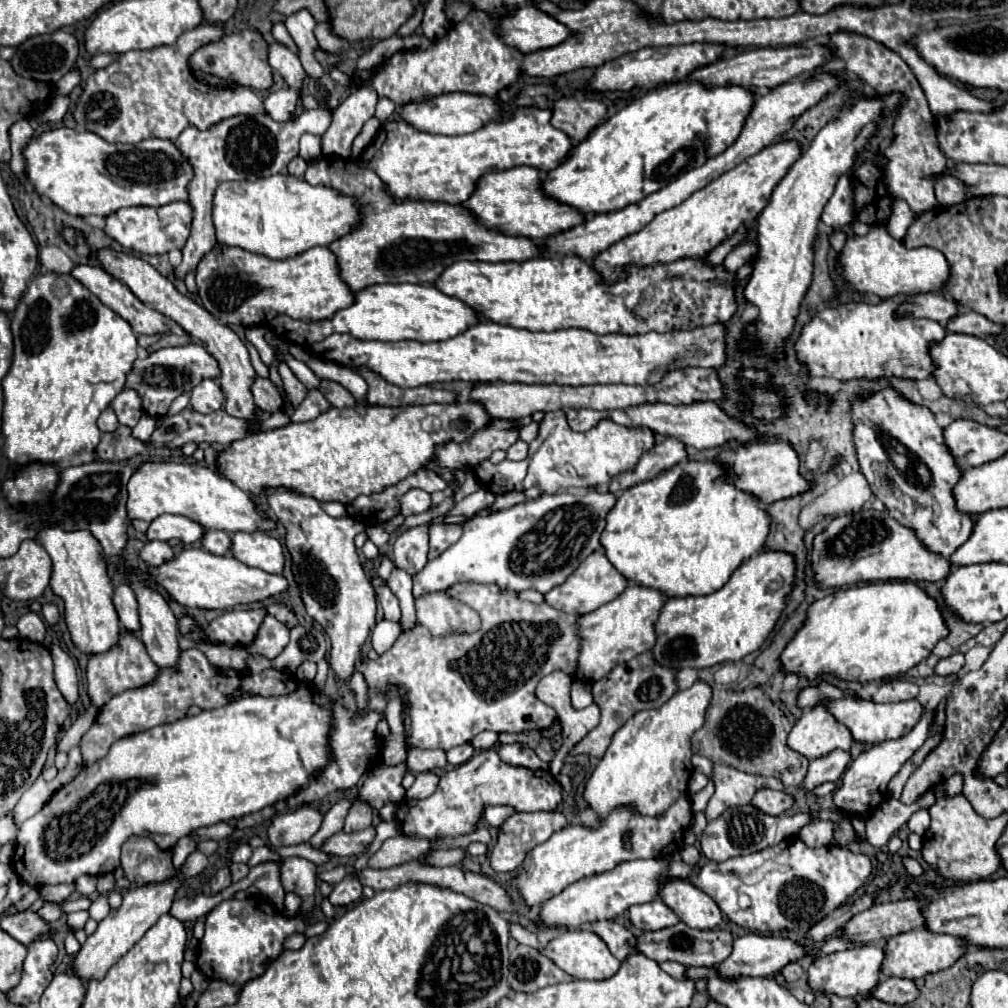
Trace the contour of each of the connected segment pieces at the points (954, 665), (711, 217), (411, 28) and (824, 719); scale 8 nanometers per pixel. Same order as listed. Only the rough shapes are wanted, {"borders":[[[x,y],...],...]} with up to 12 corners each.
{"borders":[[[963,654],[939,660],[935,674],[957,674],[965,662]],[[779,140],[601,252],[623,264],[707,256],[761,214],[799,160]],[[425,4],[417,6],[413,18],[399,28],[403,36],[413,34],[419,26]],[[805,710],[787,738],[809,760],[849,752],[851,732],[825,710]]]}

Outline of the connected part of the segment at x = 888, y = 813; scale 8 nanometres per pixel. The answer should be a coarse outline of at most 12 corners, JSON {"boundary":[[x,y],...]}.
{"boundary":[[925,792],[907,806],[895,798],[865,820],[867,842],[881,848],[911,818],[935,802]]}

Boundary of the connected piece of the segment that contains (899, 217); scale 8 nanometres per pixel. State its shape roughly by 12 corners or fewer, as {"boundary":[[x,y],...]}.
{"boundary":[[895,200],[895,212],[887,230],[903,240],[915,220],[905,200]]}

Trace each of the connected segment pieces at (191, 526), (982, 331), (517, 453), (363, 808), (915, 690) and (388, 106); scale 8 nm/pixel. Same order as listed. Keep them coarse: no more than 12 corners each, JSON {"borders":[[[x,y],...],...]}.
{"borders":[[[159,516],[147,538],[199,542],[205,528],[185,516]],[[967,310],[947,322],[949,332],[997,336],[1005,324]],[[517,440],[507,450],[507,460],[527,458],[527,442]],[[355,800],[345,832],[365,830],[373,824],[375,810]],[[889,680],[873,694],[875,702],[903,702],[919,694],[907,680]],[[387,98],[377,102],[375,118],[383,124],[395,110]]]}

